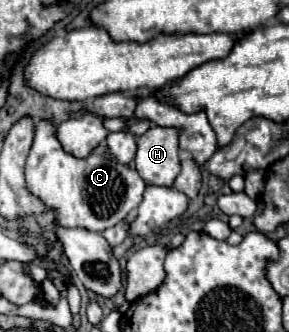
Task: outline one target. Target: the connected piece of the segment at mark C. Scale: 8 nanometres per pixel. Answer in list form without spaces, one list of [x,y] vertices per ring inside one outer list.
[[[53,118],[37,120],[35,140],[27,156],[25,180],[29,190],[41,198],[53,212],[59,216],[59,224],[69,228],[87,228],[93,232],[103,232],[109,226],[115,226],[133,212],[147,188],[145,180],[129,164],[121,164],[111,156],[107,144],[95,146],[87,158],[77,158],[71,152],[65,152],[57,140],[57,130]]]

